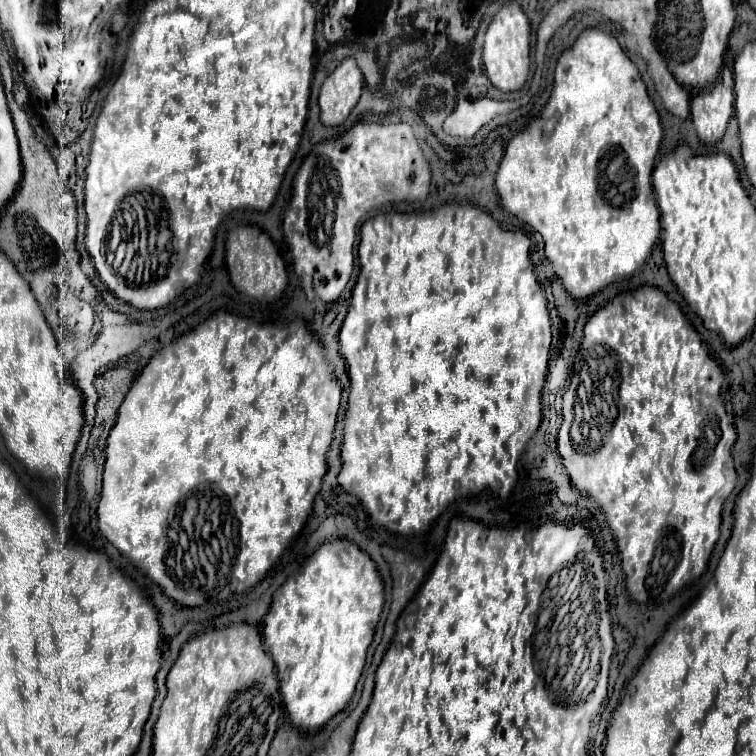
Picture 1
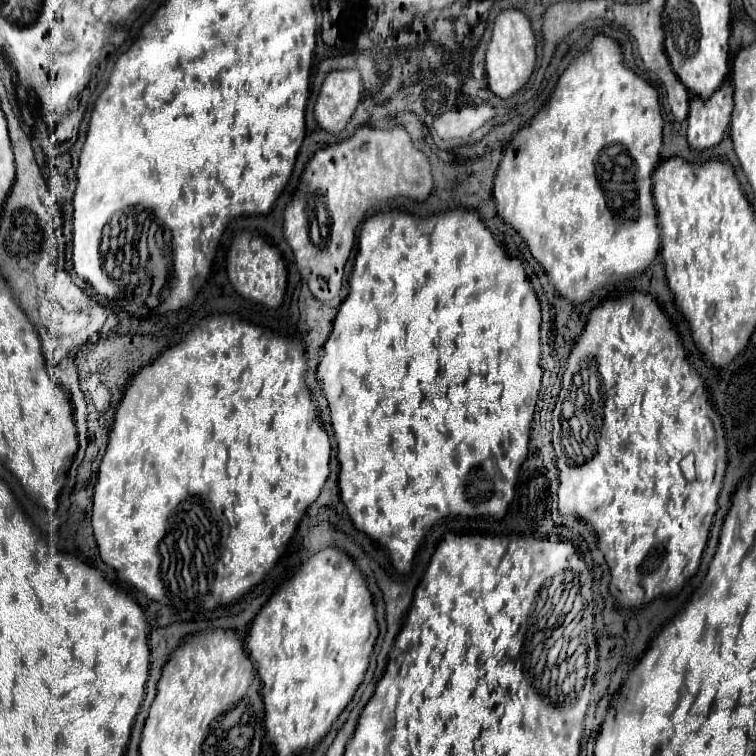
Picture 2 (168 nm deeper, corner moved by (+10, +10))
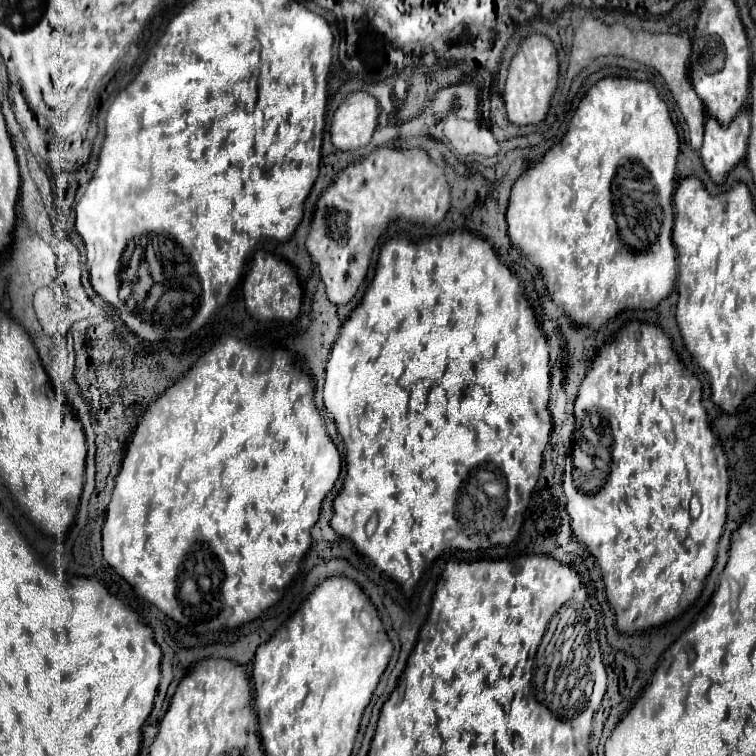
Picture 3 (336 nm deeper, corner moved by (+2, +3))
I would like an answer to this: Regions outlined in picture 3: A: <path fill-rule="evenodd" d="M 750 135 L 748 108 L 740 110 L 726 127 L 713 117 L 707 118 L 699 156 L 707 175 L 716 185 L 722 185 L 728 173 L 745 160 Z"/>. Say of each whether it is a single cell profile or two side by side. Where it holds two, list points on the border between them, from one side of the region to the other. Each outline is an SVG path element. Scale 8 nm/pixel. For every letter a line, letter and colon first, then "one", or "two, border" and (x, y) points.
A: one

